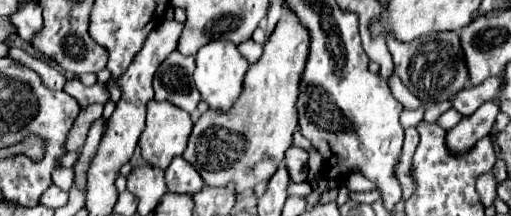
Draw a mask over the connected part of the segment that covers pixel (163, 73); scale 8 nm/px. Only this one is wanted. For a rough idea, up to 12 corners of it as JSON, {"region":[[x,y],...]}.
{"region":[[172,52],[154,74],[154,100],[194,112],[194,58]]}

